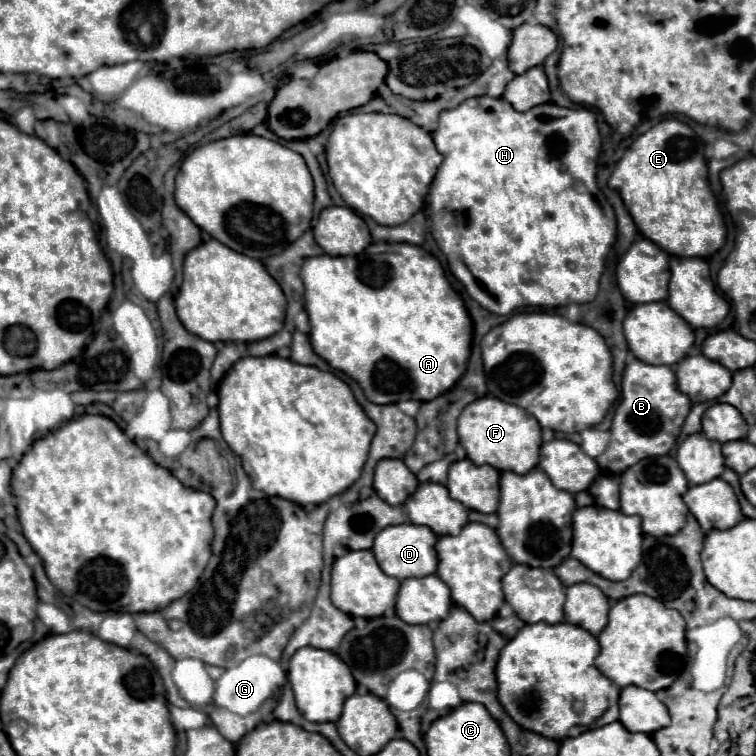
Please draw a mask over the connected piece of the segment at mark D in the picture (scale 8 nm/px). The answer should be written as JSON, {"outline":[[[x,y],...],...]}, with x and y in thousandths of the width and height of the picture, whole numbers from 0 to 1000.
{"outline":[[[526,693],[508,698],[497,712],[492,730],[503,746],[503,751],[526,767],[534,765],[561,765],[577,757],[577,728],[571,722],[577,720],[577,706],[566,701],[566,696],[550,696],[550,693]]]}

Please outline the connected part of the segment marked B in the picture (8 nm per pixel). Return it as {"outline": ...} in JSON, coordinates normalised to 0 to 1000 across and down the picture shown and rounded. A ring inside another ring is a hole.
{"outline":[[[839,476],[825,487],[820,532],[810,550],[807,563],[807,587],[788,611],[810,624],[820,627],[831,616],[839,616],[847,606],[878,603],[894,587],[899,566],[913,545],[913,532],[894,516],[894,495],[884,484],[857,484],[847,476]]]}

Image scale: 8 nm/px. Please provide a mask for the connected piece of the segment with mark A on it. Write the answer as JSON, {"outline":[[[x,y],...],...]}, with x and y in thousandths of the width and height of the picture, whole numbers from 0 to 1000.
{"outline":[[[489,323],[474,339],[418,339],[399,352],[402,407],[410,421],[410,455],[439,487],[471,503],[495,534],[574,529],[595,516],[616,489],[624,423],[598,384],[585,349],[548,323]]]}

